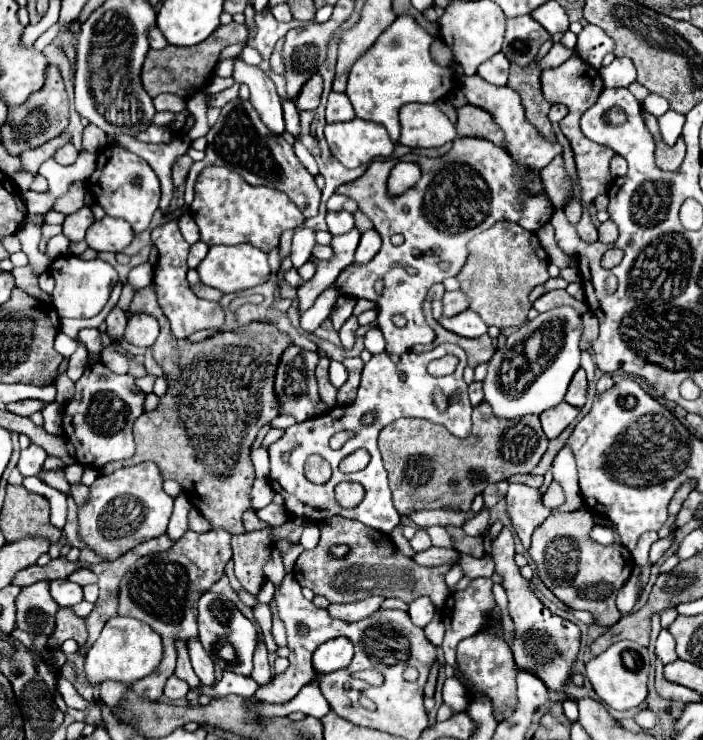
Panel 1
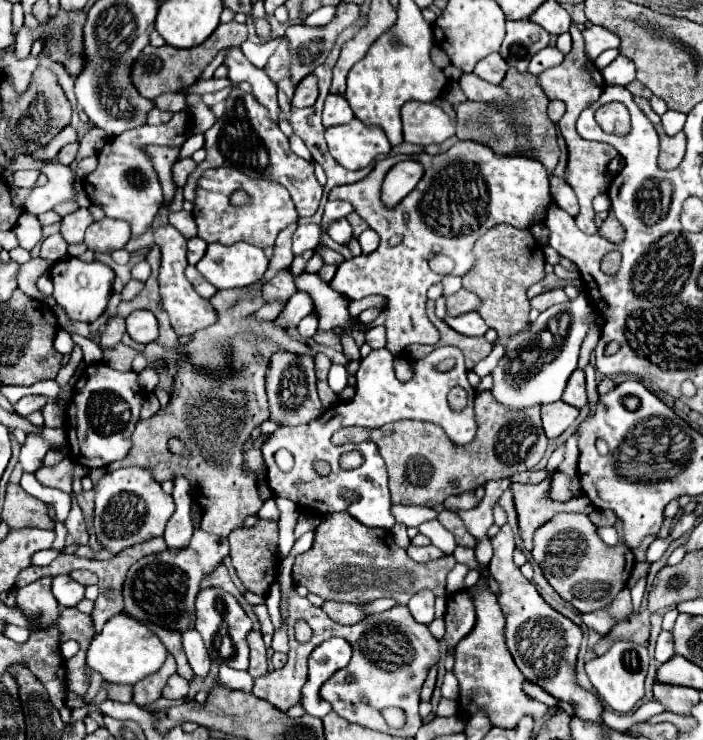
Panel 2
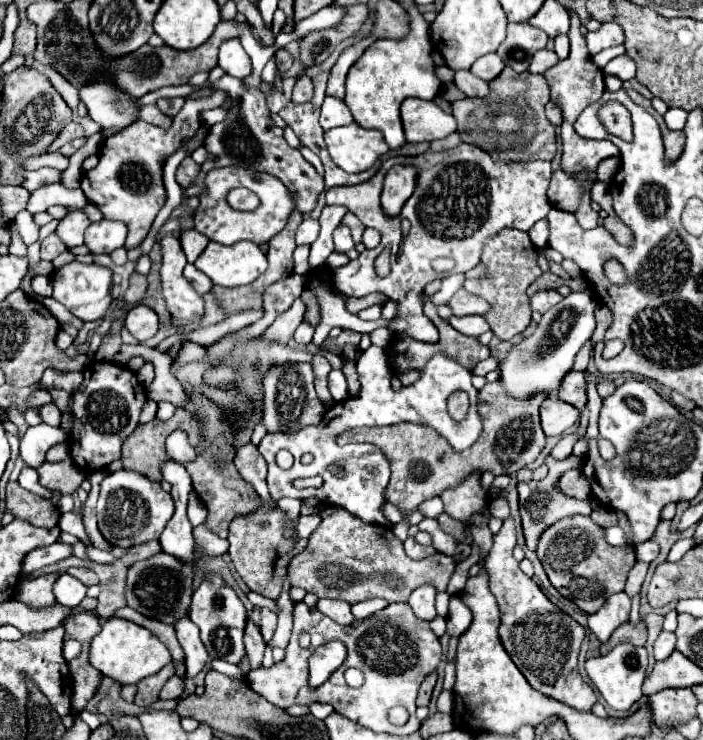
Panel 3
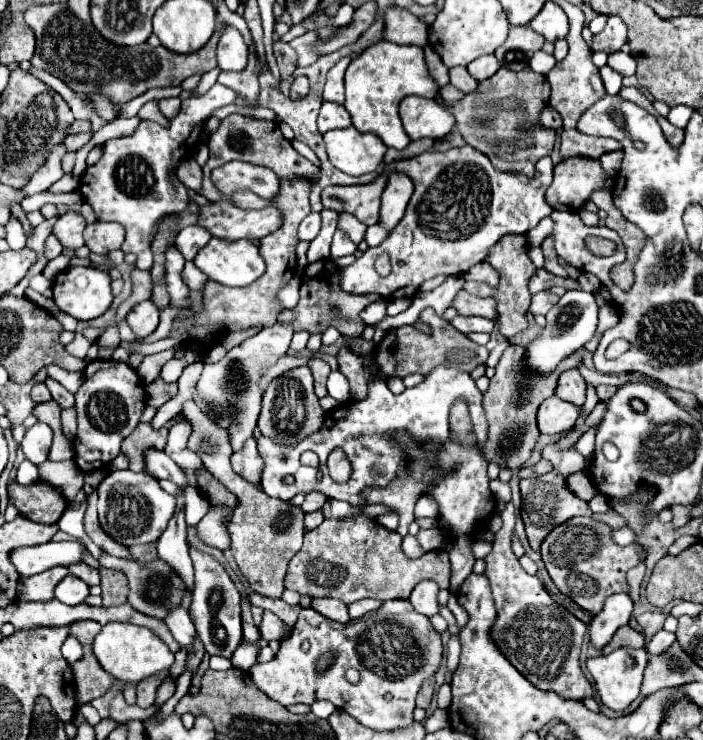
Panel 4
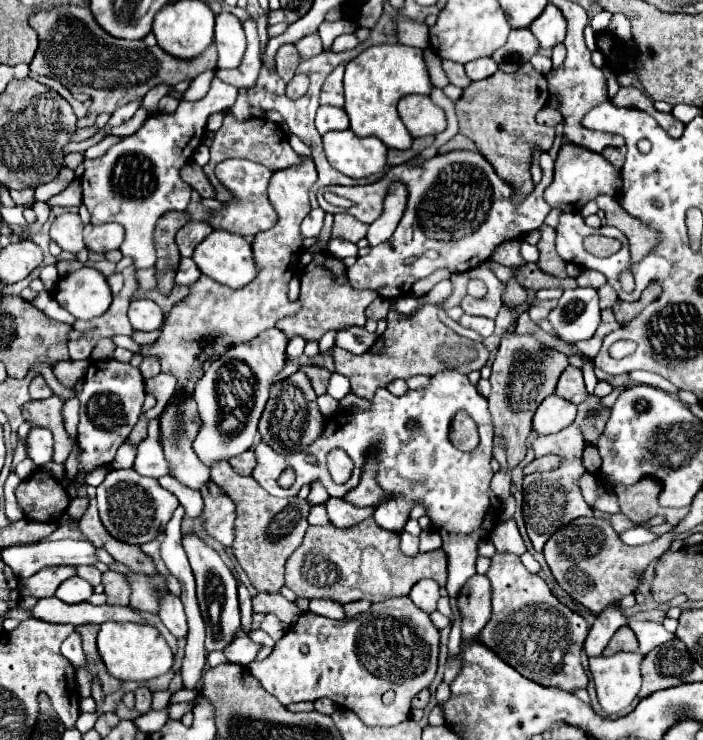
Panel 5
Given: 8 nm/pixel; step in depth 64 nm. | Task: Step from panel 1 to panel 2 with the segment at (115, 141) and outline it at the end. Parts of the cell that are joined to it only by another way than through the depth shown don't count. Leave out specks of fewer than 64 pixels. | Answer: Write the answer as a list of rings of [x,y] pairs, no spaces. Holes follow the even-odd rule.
[[[146,146],[144,152],[152,158],[152,164],[156,168],[156,174],[160,178],[162,190],[164,190],[164,206],[168,208],[176,194],[176,184],[172,180],[172,166],[180,156],[180,148],[166,148],[166,146]]]

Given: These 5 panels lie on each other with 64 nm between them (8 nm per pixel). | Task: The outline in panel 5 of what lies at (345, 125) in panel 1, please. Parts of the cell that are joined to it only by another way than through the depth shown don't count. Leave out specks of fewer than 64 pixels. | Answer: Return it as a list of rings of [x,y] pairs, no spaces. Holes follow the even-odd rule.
[[[348,128],[342,132],[328,132],[322,140],[328,162],[346,176],[366,178],[386,168],[388,148],[376,136],[358,138]]]

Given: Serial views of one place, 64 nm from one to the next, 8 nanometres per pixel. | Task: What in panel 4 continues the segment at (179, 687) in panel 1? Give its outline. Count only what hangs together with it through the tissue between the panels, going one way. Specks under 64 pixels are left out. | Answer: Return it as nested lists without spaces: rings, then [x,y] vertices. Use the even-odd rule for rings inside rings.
[[[166,680],[160,688],[158,688],[158,694],[156,694],[156,704],[162,706],[172,694],[176,692],[176,682],[174,680]]]

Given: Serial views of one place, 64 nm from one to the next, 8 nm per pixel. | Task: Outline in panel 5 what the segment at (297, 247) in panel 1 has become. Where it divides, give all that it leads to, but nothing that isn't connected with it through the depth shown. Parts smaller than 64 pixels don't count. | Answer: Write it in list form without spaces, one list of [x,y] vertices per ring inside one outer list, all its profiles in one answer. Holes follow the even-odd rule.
[[[322,208],[312,210],[312,212],[304,218],[304,222],[302,222],[302,226],[300,226],[302,236],[304,236],[304,238],[316,238],[316,236],[320,234],[320,230],[322,230],[322,220],[324,220],[324,210],[322,210]]]

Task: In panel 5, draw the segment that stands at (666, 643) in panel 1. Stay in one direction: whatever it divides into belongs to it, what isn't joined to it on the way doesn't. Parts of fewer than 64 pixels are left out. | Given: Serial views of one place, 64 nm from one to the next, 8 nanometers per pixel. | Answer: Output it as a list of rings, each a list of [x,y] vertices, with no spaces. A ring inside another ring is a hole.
[[[630,620],[628,626],[634,630],[634,634],[638,636],[640,642],[640,652],[648,654],[650,650],[654,650],[656,646],[662,646],[666,642],[670,642],[674,638],[672,632],[668,632],[662,624],[656,622],[638,622],[638,620]]]

